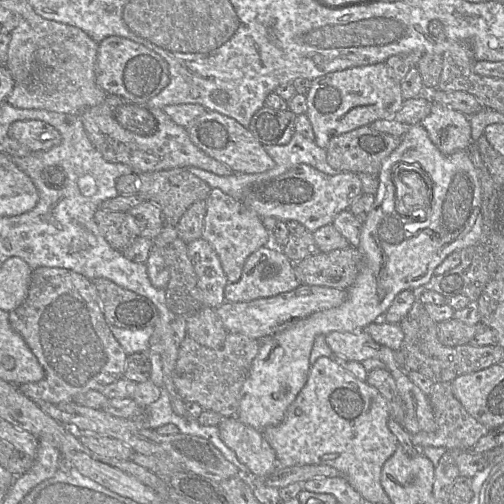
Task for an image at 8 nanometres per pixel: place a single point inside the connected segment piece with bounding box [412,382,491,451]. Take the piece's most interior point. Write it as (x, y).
(456, 429)

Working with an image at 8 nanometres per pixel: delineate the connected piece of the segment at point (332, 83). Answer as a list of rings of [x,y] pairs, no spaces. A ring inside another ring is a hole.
[[[385,62],[331,72],[311,81],[306,115],[311,123],[315,143],[326,149],[330,139],[377,120],[391,119],[402,108],[401,84],[388,72]]]

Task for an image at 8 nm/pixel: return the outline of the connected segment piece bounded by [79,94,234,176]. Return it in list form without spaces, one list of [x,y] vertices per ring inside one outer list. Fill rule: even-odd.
[[[108,94],[105,100],[79,115],[97,151],[110,163],[122,163],[142,174],[173,168],[197,167],[220,176],[233,174],[226,164],[210,157],[190,139],[186,128],[176,124],[163,109]]]

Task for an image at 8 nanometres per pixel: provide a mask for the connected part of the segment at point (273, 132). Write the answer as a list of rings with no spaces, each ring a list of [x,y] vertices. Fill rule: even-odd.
[[[264,105],[253,115],[248,129],[263,146],[286,145],[296,133],[296,117],[289,109],[275,110]]]

